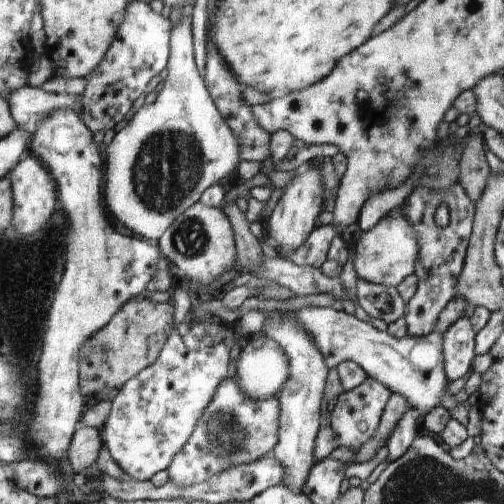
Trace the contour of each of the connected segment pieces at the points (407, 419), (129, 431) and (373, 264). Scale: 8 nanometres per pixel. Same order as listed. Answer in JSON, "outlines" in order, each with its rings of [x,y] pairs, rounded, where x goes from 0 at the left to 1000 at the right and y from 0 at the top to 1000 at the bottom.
{"outlines":[[[[812,812],[796,833],[786,841],[778,865],[770,869],[764,885],[768,891],[768,917],[782,917],[794,905],[800,905],[817,885],[817,877],[829,865],[829,833],[833,829],[831,815],[825,812]]],[[[345,655],[313,718],[258,754],[242,782],[224,796],[226,810],[200,861],[226,911],[264,952],[302,954],[310,940],[335,933],[353,901],[367,893],[397,833],[407,825],[409,810],[425,796],[440,758],[456,746],[456,722],[464,716],[456,710],[458,692],[454,679],[440,677],[425,685],[411,681],[397,694],[377,694],[367,669]]],[[[790,413],[758,433],[736,456],[718,458],[710,474],[698,488],[710,554],[746,565],[790,569],[827,534],[827,508],[835,502],[829,468],[821,464],[821,448],[813,448],[810,433],[790,423]]]]}

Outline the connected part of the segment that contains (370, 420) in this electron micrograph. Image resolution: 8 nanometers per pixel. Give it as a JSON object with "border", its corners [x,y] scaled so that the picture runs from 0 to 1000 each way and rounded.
{"border":[[[736,748],[722,754],[722,760],[708,770],[681,776],[667,794],[663,813],[655,819],[655,837],[659,837],[659,853],[667,861],[671,887],[683,885],[683,889],[690,889],[698,897],[714,895],[718,881],[734,873],[742,865],[742,857],[750,853],[774,786],[778,786],[778,778]]]}

